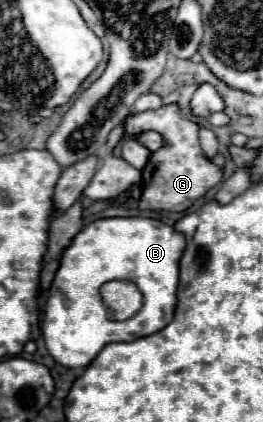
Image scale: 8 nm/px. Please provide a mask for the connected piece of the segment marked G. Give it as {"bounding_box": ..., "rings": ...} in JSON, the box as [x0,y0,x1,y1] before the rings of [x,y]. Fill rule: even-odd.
{"bounding_box":[122,103,222,211],"rings":[[[178,103],[162,105],[154,111],[142,111],[128,115],[124,119],[124,131],[140,133],[140,131],[156,131],[162,135],[164,145],[154,151],[142,169],[142,193],[138,199],[130,197],[122,203],[128,209],[152,209],[152,211],[186,211],[190,209],[200,197],[204,197],[214,185],[222,181],[222,169],[214,165],[200,149],[198,131],[200,125],[192,119],[182,115]]]}

